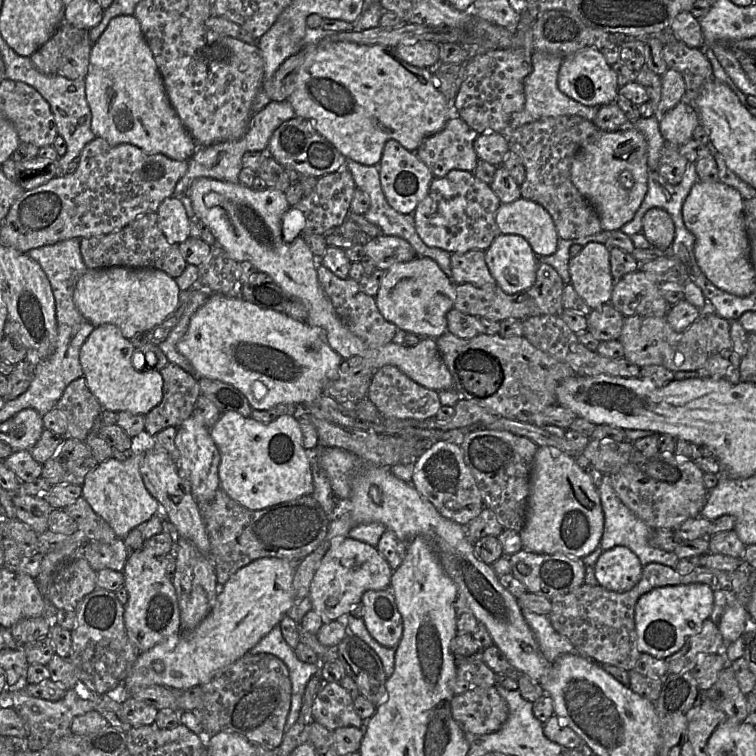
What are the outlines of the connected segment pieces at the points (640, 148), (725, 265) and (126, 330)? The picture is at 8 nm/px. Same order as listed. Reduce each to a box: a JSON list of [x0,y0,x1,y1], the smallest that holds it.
[[571,126,648,231],[682,180,754,297],[74,268,180,340]]

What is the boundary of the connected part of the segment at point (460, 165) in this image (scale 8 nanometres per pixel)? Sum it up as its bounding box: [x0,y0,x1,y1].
[415,117,479,178]

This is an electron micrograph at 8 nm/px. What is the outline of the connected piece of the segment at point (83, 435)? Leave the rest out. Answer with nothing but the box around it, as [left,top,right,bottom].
[55,376,102,441]

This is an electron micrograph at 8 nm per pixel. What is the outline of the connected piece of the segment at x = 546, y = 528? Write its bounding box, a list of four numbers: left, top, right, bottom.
[519,447,604,559]

